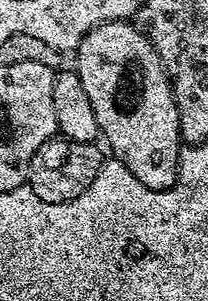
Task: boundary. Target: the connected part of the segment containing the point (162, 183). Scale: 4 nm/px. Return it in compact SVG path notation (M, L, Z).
M129 20L104 22L91 32L87 32L87 36L83 36L83 40L77 45L75 57L77 75L79 80L83 80L83 88L91 100L95 120L99 120L101 134L113 149L112 157L122 162L127 172L131 172L131 176L135 176L135 180L139 180L139 184L147 188L166 190L175 185L183 149L179 112L175 104L173 86L169 82L169 74L159 60L159 52L155 52L144 30Z

